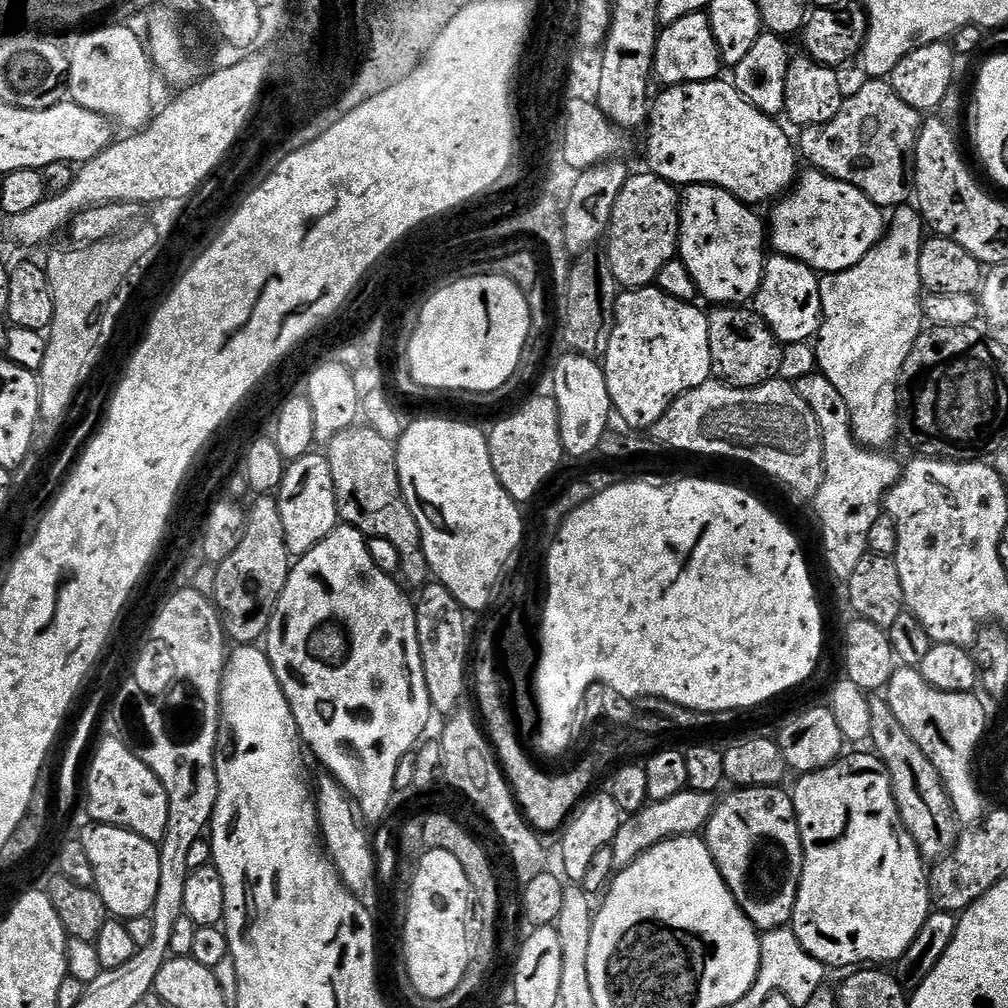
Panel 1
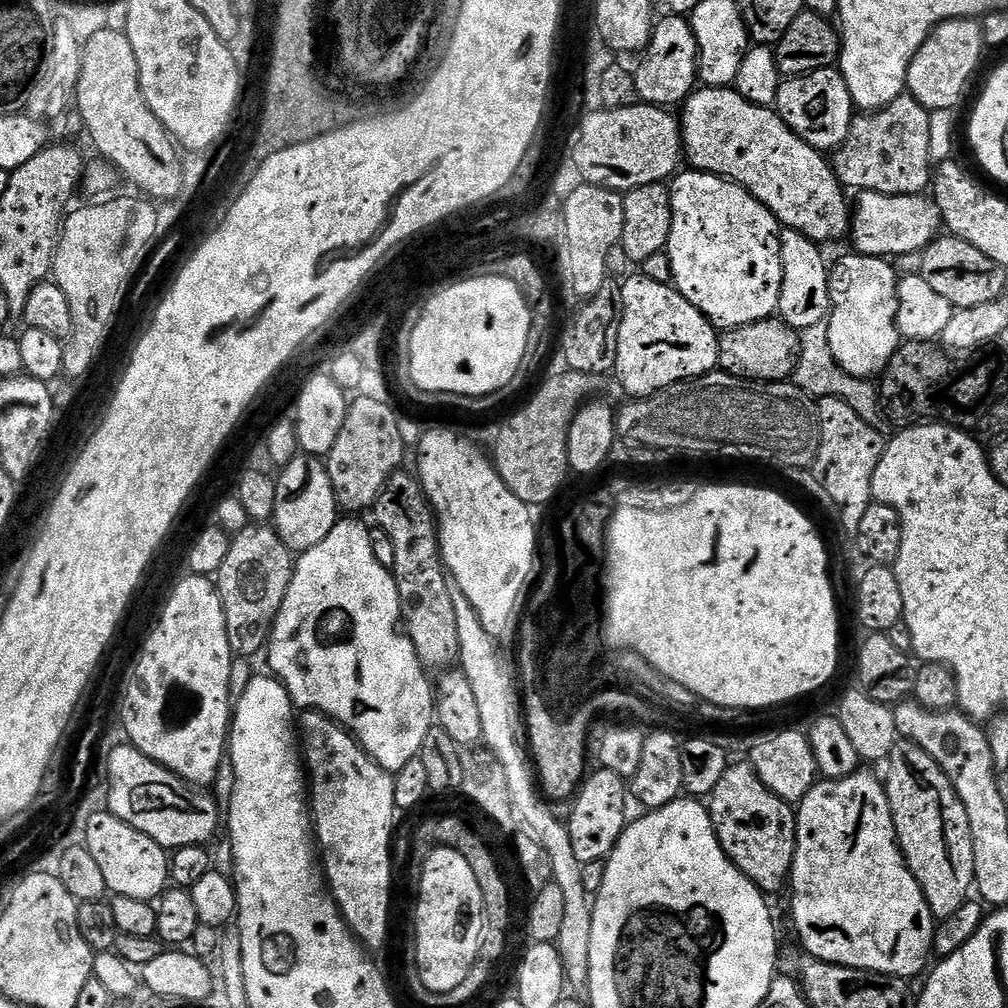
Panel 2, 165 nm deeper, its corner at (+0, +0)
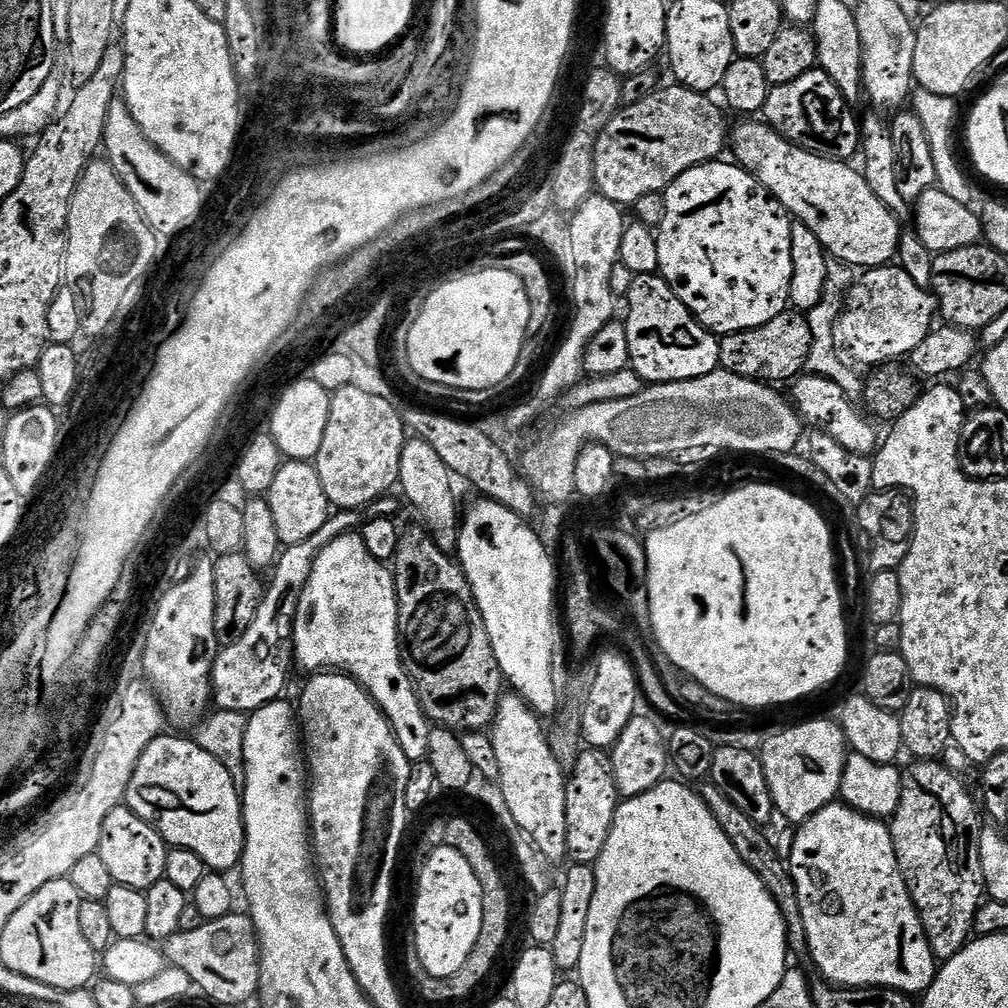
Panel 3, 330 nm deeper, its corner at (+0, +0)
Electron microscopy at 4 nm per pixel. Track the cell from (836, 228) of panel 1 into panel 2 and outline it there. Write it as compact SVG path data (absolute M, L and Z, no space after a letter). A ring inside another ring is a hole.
M861 192L855 197L850 212L850 241L862 256L897 258L919 254L936 239L942 228L935 199L927 195L887 196L877 192Z

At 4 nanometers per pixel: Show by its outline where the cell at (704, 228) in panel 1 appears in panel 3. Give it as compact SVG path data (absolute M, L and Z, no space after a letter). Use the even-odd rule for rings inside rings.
M720 158L709 160L707 164L694 166L690 170L686 170L678 178L674 178L671 186L665 188L662 193L666 202L666 214L662 214L662 222L656 232L658 262L660 263L659 275L663 276L667 284L672 287L676 297L691 310L698 323L717 337L728 336L731 332L757 328L766 322L770 322L770 318L778 318L778 314L782 314L789 307L790 278L794 274L794 262L790 258L790 250L792 249L790 234L794 223L793 217L789 216L786 209L746 169L741 168L735 162L723 164L722 161L723 159Z

